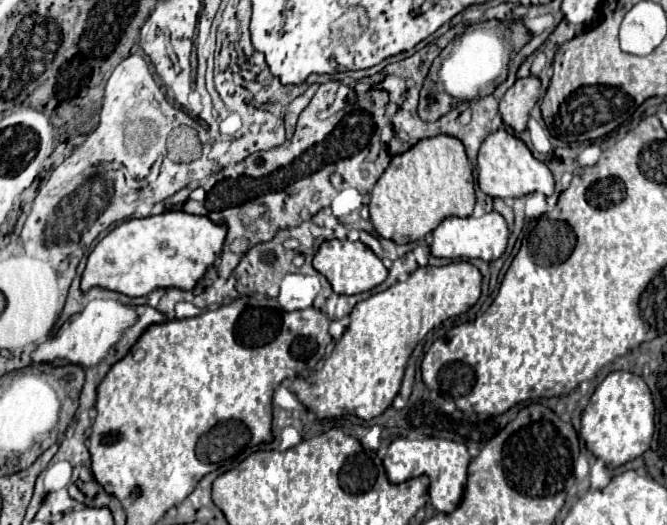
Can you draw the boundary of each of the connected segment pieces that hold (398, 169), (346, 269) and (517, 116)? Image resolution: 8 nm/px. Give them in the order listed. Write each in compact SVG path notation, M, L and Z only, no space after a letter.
M435 135L395 155L371 191L371 223L377 233L395 243L423 239L447 217L469 217L475 207L471 163L457 137Z
M331 239L321 243L315 259L313 259L313 267L327 277L327 281L331 283L335 293L345 293L345 295L355 295L355 293L365 293L373 287L377 287L379 283L383 283L387 279L387 269L381 263L381 259L361 241L339 241L339 239Z
M529 75L525 79L517 79L515 85L499 101L499 113L503 117L503 123L509 125L515 133L525 131L529 111L539 99L539 89L541 89L539 77Z

